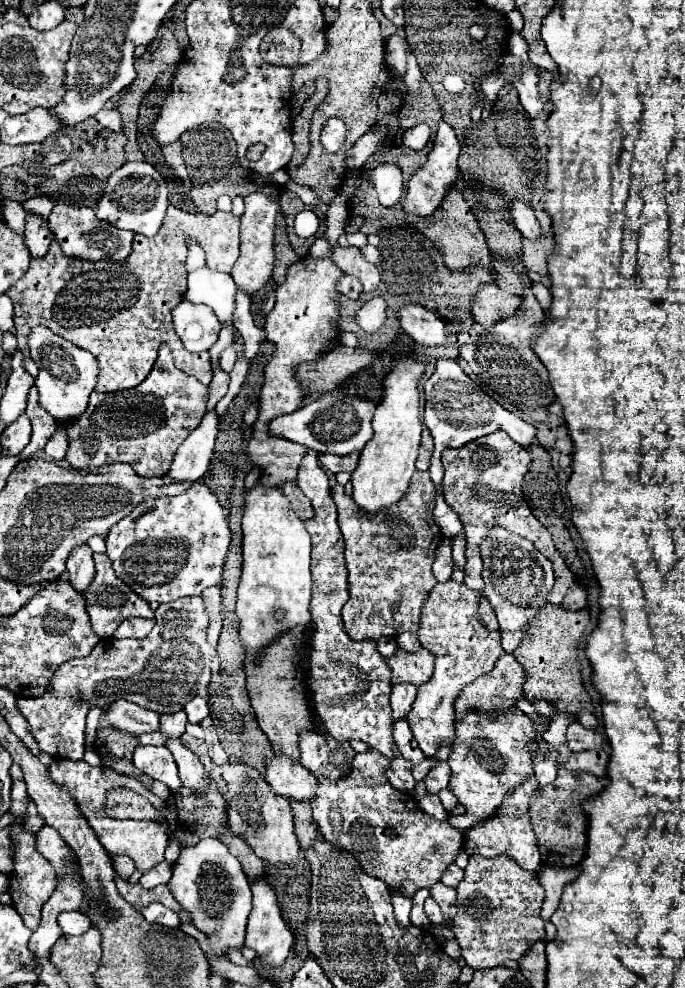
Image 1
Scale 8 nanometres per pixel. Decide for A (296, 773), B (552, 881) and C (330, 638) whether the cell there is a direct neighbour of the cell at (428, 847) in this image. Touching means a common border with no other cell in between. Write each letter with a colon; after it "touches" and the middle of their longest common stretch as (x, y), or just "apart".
A: touches (315, 789)
B: apart
C: touches (380, 751)

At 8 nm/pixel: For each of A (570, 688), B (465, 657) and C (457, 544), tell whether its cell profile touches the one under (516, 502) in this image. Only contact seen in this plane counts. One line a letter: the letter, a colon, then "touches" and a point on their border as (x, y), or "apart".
A: touches (553, 603)
B: touches (471, 587)
C: touches (465, 548)

